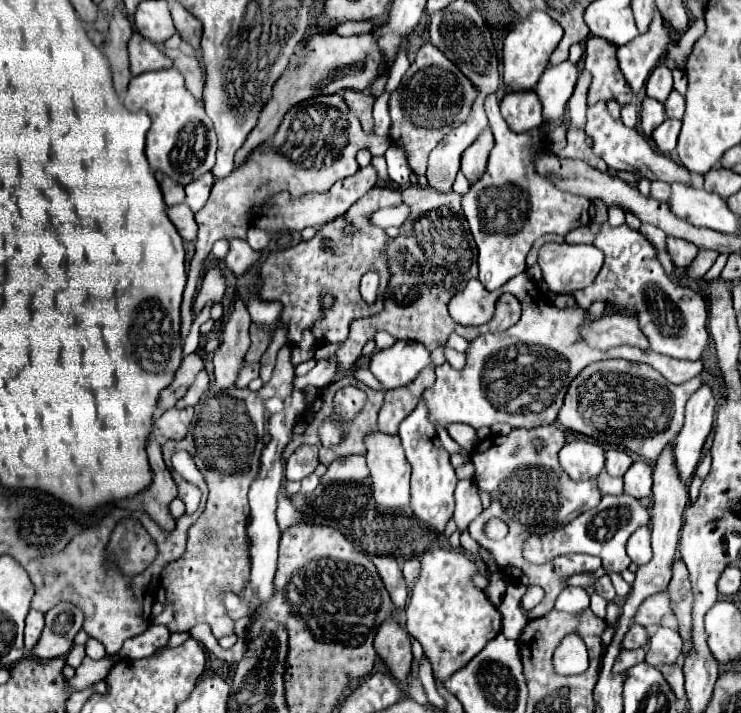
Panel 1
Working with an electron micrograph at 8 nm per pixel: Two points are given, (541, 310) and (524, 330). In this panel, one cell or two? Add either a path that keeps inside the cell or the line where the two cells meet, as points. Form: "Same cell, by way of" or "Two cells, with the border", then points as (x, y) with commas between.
Same cell, by way of (540, 325)

